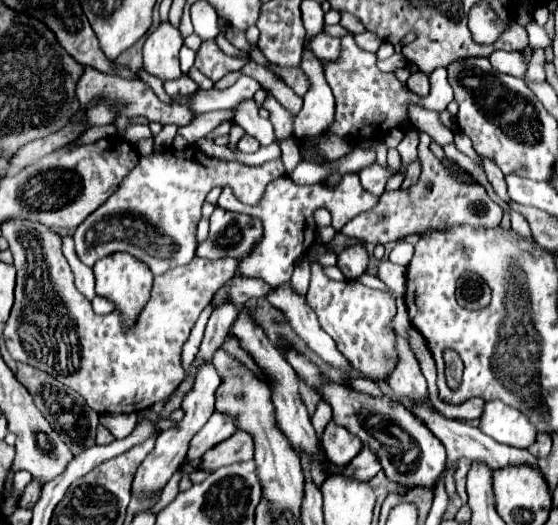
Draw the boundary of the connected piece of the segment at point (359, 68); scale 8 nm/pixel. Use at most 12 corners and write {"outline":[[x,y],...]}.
{"outline":[[352,34],[322,68],[336,98],[328,134],[382,140],[410,104],[442,112],[454,100],[446,68],[414,94]]}

